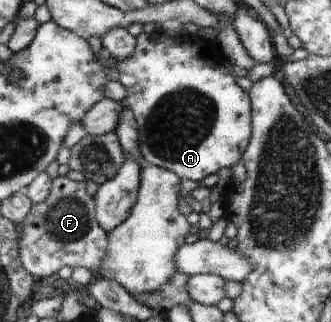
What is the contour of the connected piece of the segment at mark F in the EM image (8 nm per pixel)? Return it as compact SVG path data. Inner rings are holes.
M58 176L44 202L33 205L22 221L19 258L24 269L43 279L62 267L86 267L98 277L108 255L108 234L95 218L95 199L86 192L87 181L75 182Z

